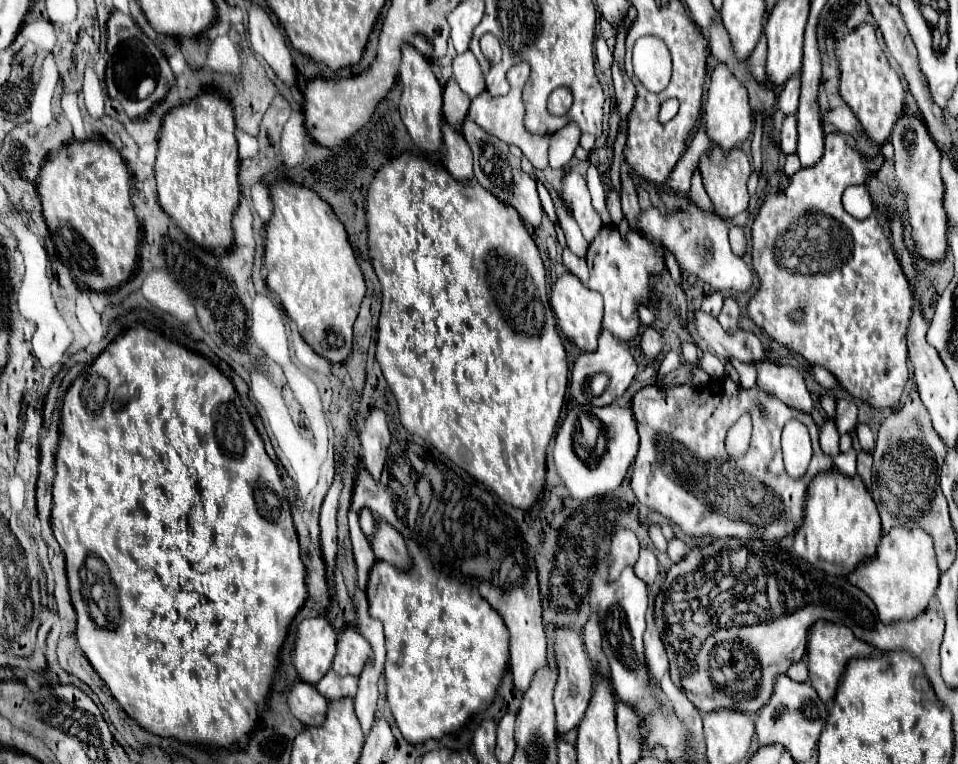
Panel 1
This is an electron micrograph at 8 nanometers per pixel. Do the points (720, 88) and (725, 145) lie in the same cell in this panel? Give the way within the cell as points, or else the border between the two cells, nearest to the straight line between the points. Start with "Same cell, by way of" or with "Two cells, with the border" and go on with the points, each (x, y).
Same cell, by way of (727, 106)

